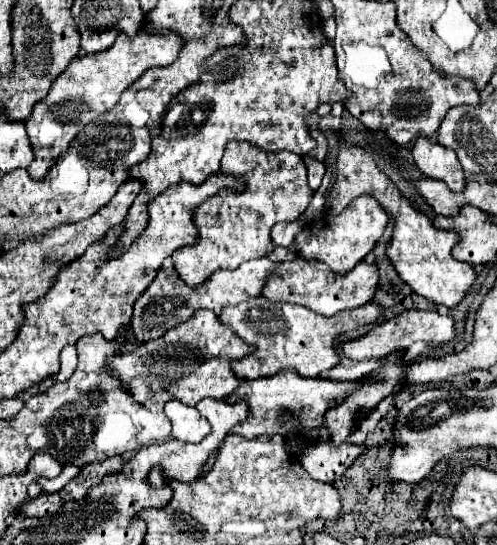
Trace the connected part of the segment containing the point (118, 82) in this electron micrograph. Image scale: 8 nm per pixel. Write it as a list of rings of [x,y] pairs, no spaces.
[[[143,23],[135,37],[127,37],[125,33],[121,33],[113,47],[99,53],[81,55],[71,61],[63,75],[59,75],[59,79],[55,79],[55,83],[51,85],[49,95],[33,107],[31,117],[25,121],[25,129],[35,151],[35,159],[27,167],[31,177],[41,179],[57,161],[61,151],[67,151],[69,143],[85,127],[85,123],[79,121],[83,107],[97,107],[97,117],[101,117],[119,103],[121,93],[129,85],[133,85],[147,69],[169,67],[179,57],[181,47],[183,37],[177,31],[161,31],[159,35],[155,35],[149,33],[147,23]]]

